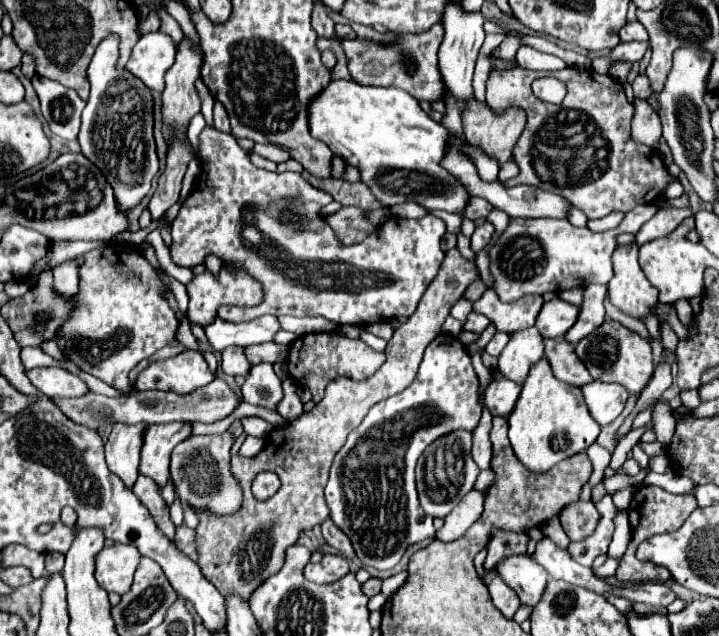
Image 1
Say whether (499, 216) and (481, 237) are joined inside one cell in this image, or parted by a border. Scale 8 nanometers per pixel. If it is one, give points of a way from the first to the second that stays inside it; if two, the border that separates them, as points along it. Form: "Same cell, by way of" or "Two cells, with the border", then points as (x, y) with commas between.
Two cells, with the border (487, 221), (490, 221), (495, 226), (495, 234), (493, 235), (490, 244)

